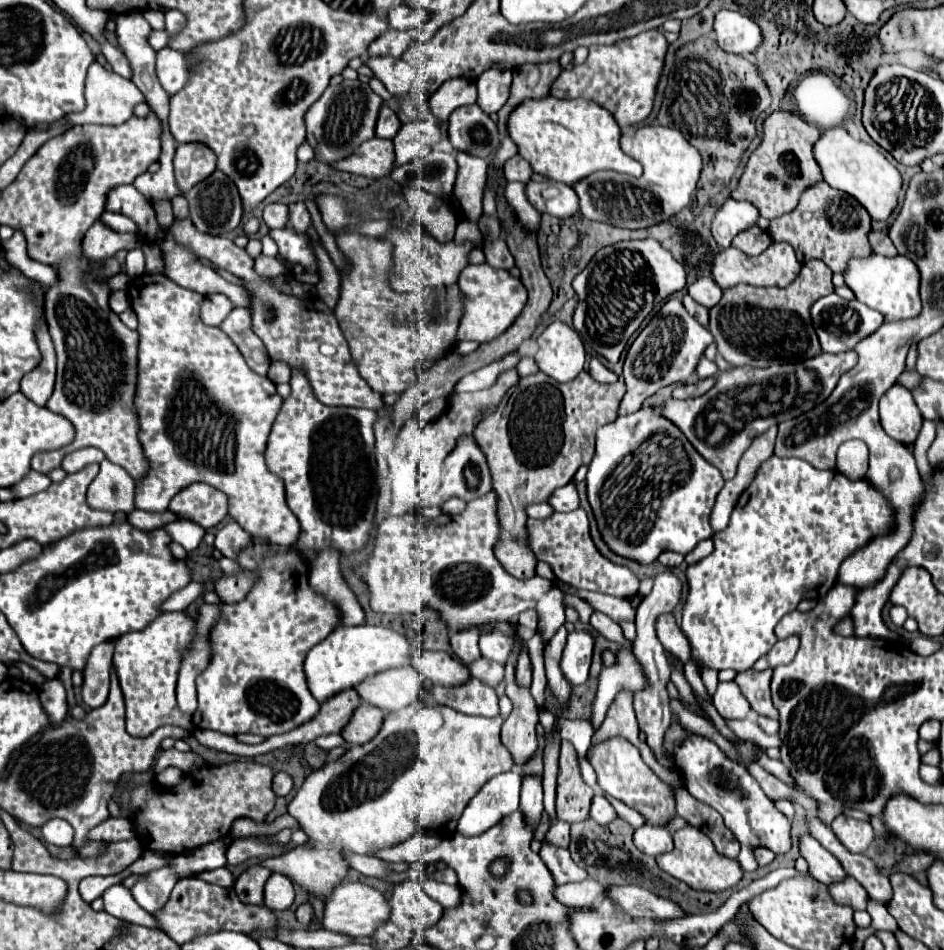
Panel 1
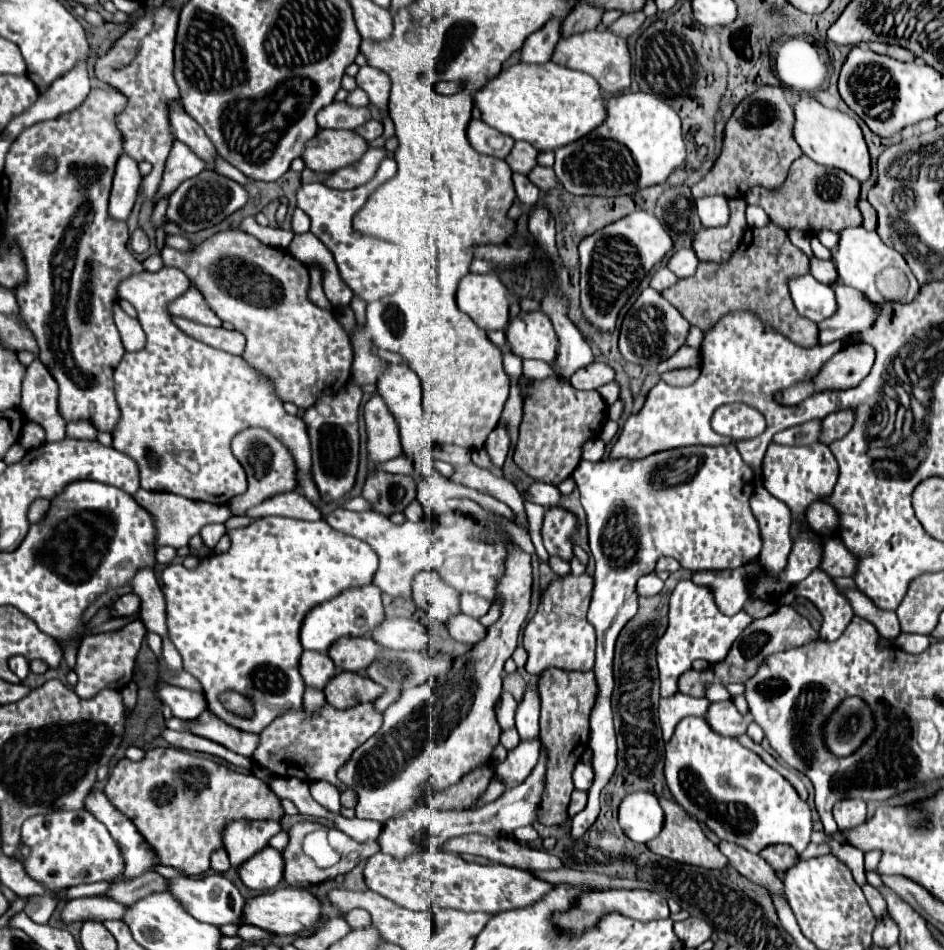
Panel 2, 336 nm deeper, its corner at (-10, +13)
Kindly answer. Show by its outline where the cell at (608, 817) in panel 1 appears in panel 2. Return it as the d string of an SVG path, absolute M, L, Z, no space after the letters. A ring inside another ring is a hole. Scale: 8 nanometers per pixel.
M578 762L576 768L574 768L574 786L578 790L588 792L590 790L590 782L594 782L594 770L590 770L590 764Z

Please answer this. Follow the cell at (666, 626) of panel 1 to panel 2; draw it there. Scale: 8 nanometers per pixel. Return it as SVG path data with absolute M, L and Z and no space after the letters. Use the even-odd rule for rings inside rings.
M652 572L652 574L646 574L638 580L638 596L644 596L644 598L650 598L650 596L656 596L660 594L664 588L664 582Z

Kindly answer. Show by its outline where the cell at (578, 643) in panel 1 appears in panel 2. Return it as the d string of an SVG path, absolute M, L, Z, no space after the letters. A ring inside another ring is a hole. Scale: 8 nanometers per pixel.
M734 444L688 446L678 450L664 450L658 454L650 454L650 458L642 458L642 460L606 456L596 464L580 464L574 470L572 478L576 480L576 486L582 496L582 506L586 510L586 522L588 522L590 550L596 560L594 594L592 594L592 604L588 610L588 622L594 626L598 636L596 666L594 666L594 674L598 682L598 698L590 716L590 744L588 744L594 750L592 768L596 772L596 778L592 788L588 790L588 806L572 818L572 836L580 838L598 816L600 790L610 780L616 768L616 736L614 736L612 708L610 708L610 696L614 688L612 658L614 658L614 644L620 630L638 610L638 594L636 594L638 578L654 572L654 566L658 558L662 556L676 558L682 564L682 568L688 568L692 572L738 568L760 554L762 538L758 530L758 520L754 518L750 510L750 496L754 492L754 474L742 462L742 456L738 454Z

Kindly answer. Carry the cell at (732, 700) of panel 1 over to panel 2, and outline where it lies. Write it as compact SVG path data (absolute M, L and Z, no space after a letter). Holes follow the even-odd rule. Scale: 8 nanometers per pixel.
M714 702L708 710L706 722L710 728L722 736L738 736L746 732L746 718L738 712L738 708L728 702Z

